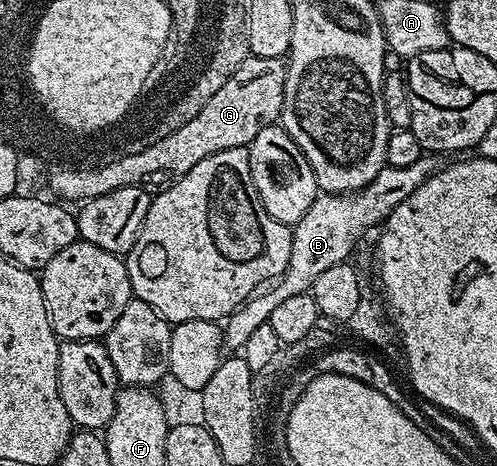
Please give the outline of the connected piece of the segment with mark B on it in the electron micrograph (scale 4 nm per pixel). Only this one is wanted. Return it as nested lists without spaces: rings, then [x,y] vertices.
[[[424,153],[420,159],[413,161],[413,165],[383,167],[381,173],[377,173],[377,177],[373,177],[373,181],[369,181],[360,191],[350,191],[348,195],[316,195],[313,205],[305,209],[305,217],[293,225],[289,265],[283,274],[246,299],[222,324],[224,348],[231,353],[238,352],[257,330],[257,325],[270,320],[273,309],[277,309],[281,301],[308,294],[325,269],[348,262],[352,258],[351,250],[358,245],[359,238],[370,227],[378,228],[389,217],[389,213],[393,213],[393,209],[397,209],[397,205],[401,205],[401,201],[405,201],[413,189],[417,189],[417,185],[424,183],[434,171],[439,170],[439,159],[438,154]]]

